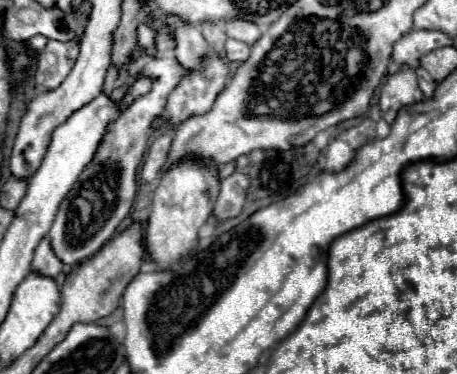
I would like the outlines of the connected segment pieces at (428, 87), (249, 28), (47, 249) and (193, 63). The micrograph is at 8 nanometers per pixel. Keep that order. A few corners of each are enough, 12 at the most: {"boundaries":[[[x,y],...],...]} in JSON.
{"boundaries":[[[417,68],[419,88],[425,98],[433,96],[437,82],[423,68]],[[239,18],[225,20],[229,38],[247,44],[257,42],[257,24]],[[43,238],[35,250],[31,270],[57,278],[61,260]],[[173,14],[165,18],[177,60],[199,68],[209,50],[199,28]]]}

